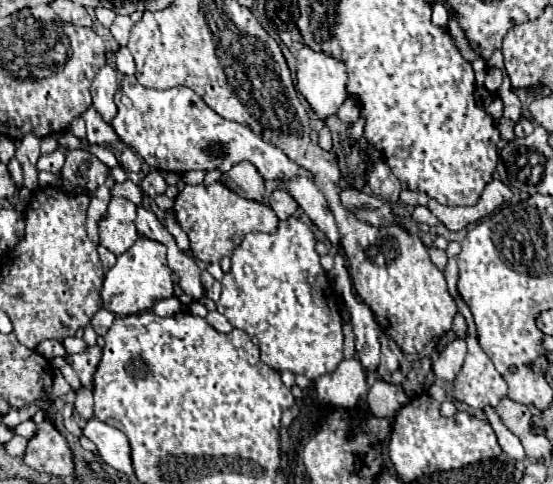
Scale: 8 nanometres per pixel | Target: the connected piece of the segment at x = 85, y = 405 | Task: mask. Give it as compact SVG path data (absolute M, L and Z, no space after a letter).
M82 387L80 391L76 391L74 409L76 409L76 413L78 413L84 421L92 419L92 405L94 405L94 401L92 401L92 391L90 391L90 389Z

